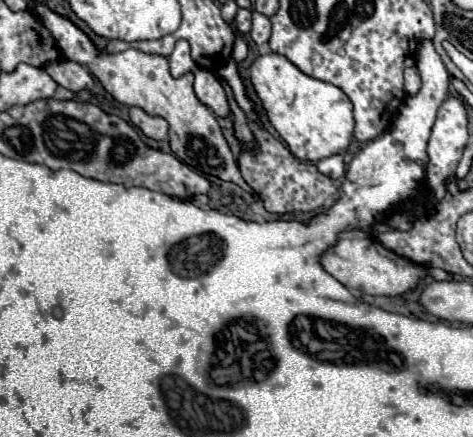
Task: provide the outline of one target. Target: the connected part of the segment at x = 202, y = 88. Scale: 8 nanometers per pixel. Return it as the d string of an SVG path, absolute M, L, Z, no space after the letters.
M195 68L193 76L195 76L193 88L195 88L197 98L205 106L209 106L217 116L227 116L229 114L229 104L227 104L225 90L223 90L221 82L217 80L217 76L211 74L205 68Z

